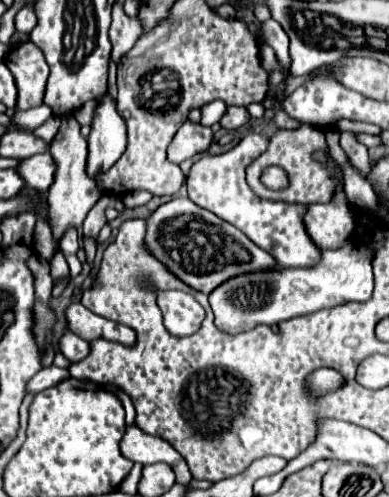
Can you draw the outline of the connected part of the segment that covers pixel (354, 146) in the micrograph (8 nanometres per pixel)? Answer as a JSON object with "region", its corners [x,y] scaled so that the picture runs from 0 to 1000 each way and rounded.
{"region":[[[877,268],[877,296],[892,312],[892,328],[913,336],[933,356],[949,356],[954,348],[954,328],[943,312],[943,296],[928,292],[907,268]]]}

